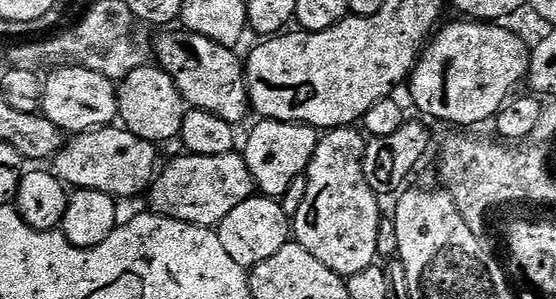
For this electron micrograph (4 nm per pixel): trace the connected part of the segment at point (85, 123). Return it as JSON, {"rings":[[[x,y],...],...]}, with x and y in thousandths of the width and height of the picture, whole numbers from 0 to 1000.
{"rings":[[[104,227],[79,268],[76,385],[97,408],[97,421],[104,421],[117,448],[164,441],[169,428],[200,418],[210,398],[214,371],[210,284],[183,247],[169,247],[169,234]]]}

